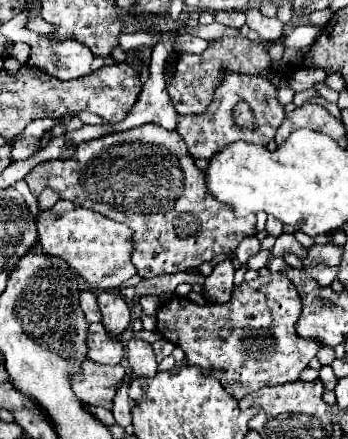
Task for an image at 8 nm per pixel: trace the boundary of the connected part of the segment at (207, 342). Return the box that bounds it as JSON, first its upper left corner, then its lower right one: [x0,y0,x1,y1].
[157,273,321,399]

